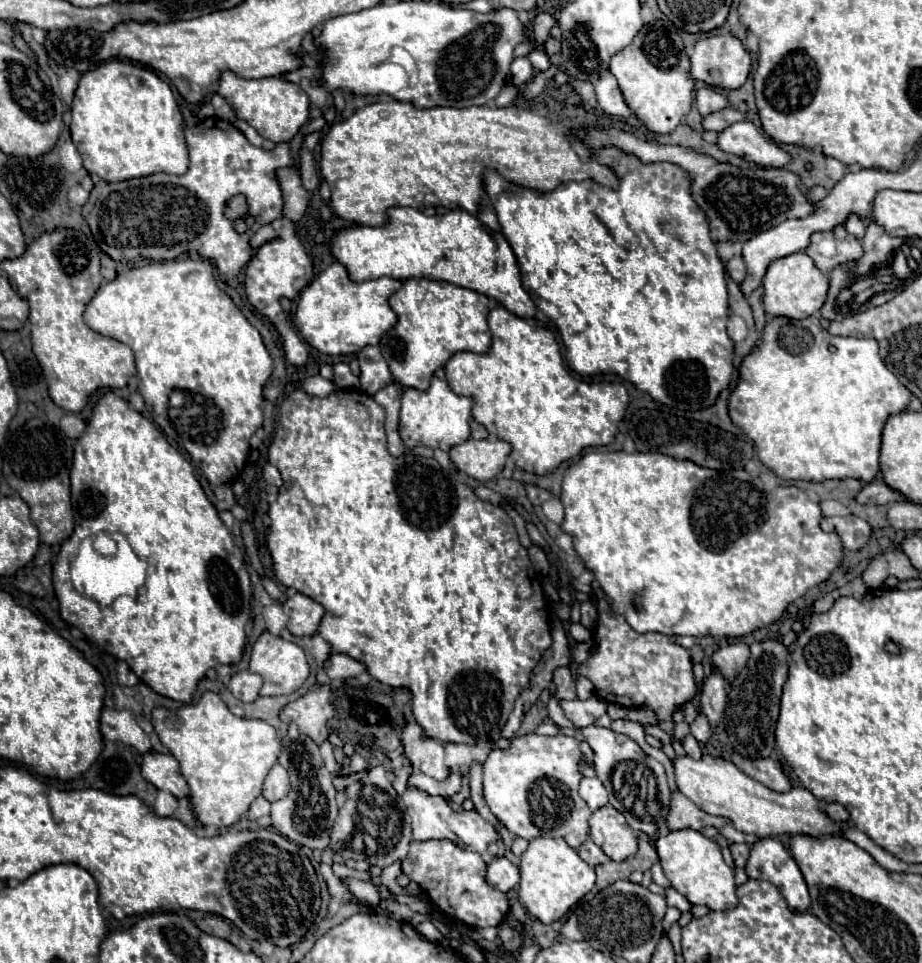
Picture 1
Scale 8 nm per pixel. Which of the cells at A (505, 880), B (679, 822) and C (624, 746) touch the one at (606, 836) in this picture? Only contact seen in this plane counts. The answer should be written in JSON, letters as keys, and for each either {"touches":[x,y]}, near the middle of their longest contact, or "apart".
{"A":"apart","B":"apart","C":{"touches":[624,817]}}

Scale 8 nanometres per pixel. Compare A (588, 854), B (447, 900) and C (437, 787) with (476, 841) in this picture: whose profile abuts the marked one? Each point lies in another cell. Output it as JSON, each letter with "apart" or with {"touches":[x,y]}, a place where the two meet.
{"A":"apart","B":{"touches":[453,842]},"C":{"touches":[425,791]}}

